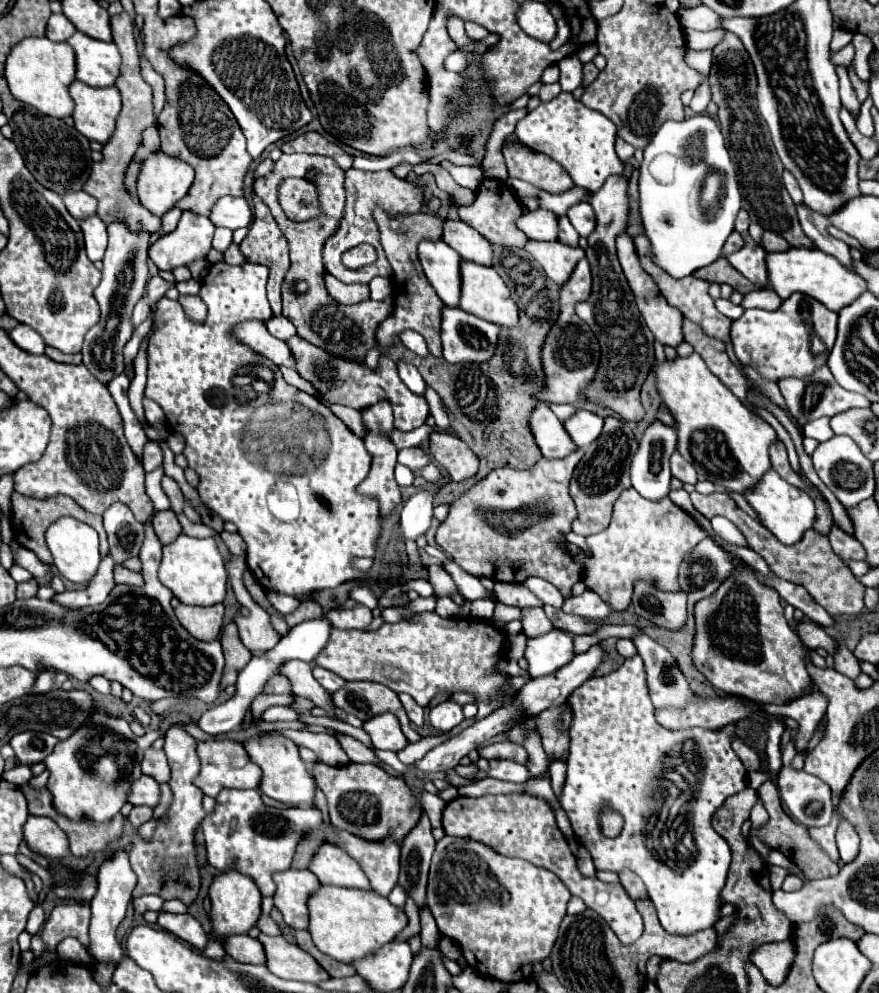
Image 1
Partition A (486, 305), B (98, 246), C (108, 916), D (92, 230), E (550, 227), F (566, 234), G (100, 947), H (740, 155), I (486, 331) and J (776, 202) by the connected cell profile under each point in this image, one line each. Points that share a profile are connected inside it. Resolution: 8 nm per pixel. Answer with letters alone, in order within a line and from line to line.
A
B D
C G
E
F
H J
I

